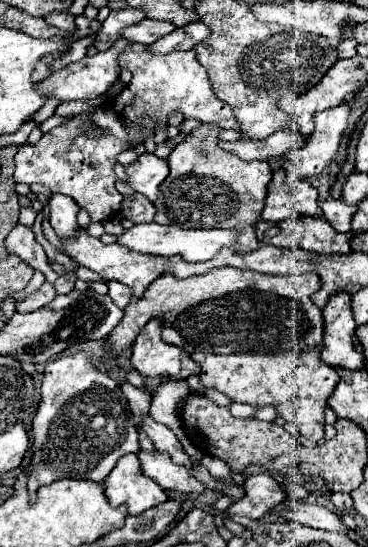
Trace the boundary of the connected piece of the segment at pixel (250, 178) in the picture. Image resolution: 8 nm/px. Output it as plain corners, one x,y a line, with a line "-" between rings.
202,123
190,135
176,145
176,149
168,157
170,175
168,181
162,185
160,199
154,203
158,209
156,223
160,225
180,225
184,229
240,229
240,249
244,253
256,251
260,247
260,241
256,237
256,221
262,215
264,199
266,199
266,187
272,179
272,169
266,161
242,161
228,149
220,145
220,127
212,123

